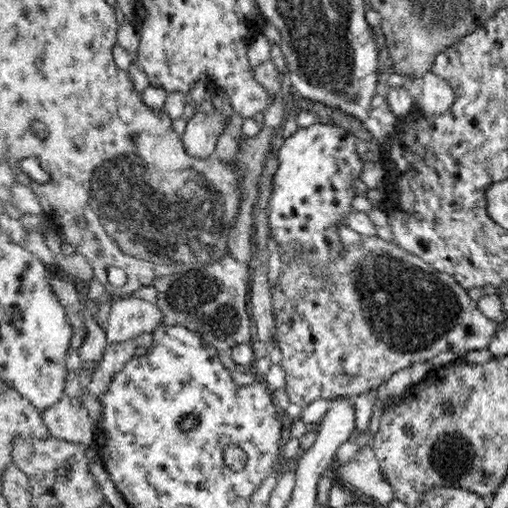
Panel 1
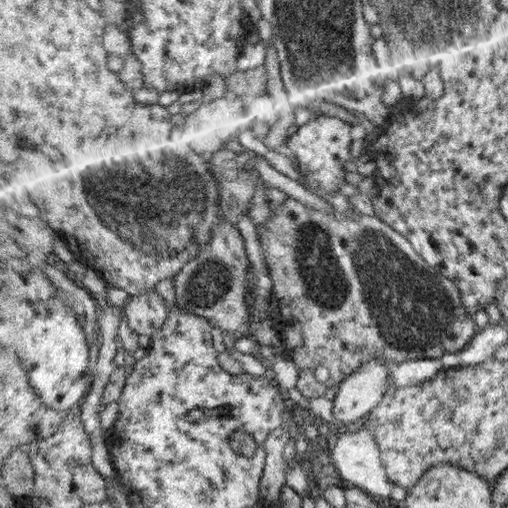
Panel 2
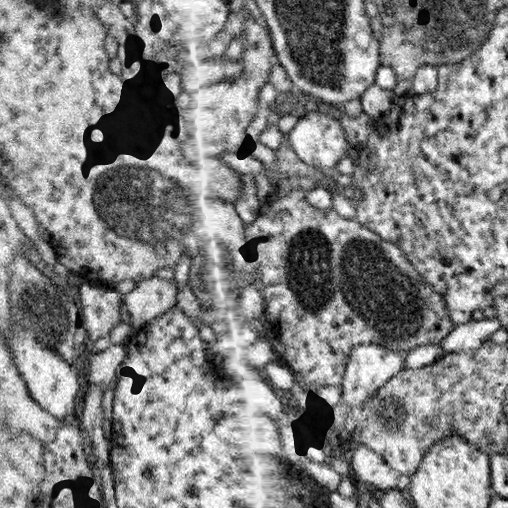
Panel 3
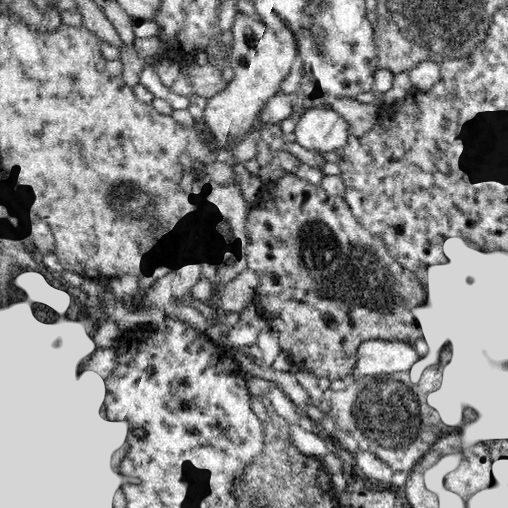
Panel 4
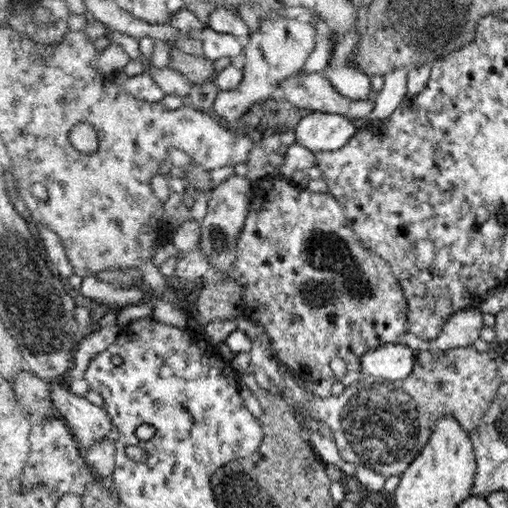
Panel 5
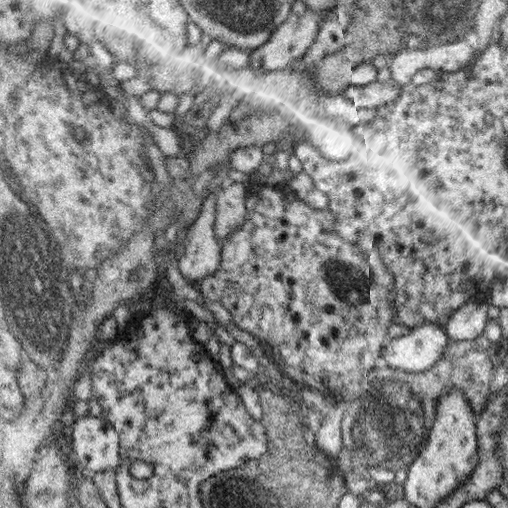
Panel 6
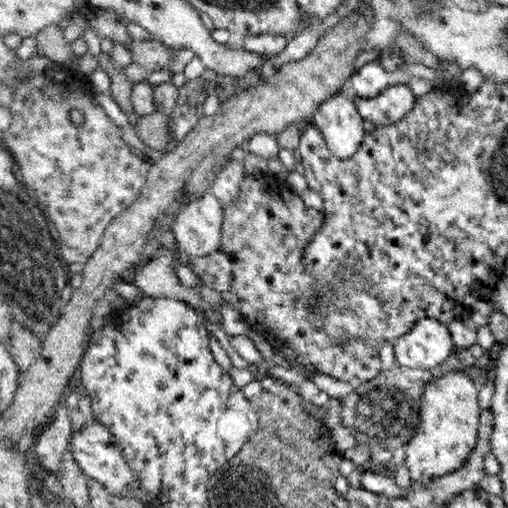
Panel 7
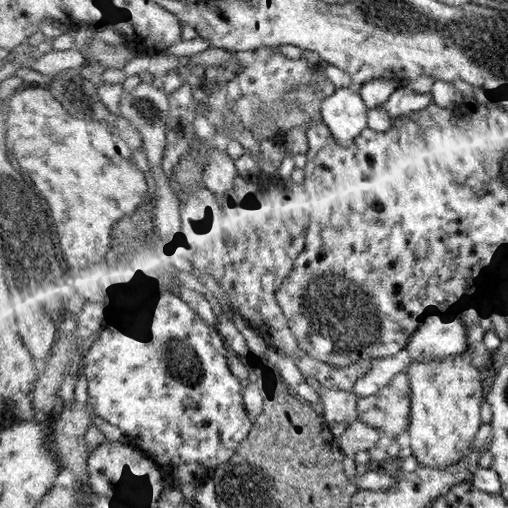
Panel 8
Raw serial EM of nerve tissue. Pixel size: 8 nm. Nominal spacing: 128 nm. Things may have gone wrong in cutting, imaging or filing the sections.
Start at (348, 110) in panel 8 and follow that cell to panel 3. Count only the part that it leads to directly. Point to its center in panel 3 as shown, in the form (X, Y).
(321, 141)

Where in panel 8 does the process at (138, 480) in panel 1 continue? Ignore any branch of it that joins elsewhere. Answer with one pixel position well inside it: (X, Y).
(165, 373)

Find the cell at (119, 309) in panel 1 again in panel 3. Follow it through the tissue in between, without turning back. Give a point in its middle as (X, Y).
(153, 297)

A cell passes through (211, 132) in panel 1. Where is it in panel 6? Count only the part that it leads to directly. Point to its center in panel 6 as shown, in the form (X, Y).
(289, 41)

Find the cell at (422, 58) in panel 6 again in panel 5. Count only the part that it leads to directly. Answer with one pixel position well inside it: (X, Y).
(394, 90)

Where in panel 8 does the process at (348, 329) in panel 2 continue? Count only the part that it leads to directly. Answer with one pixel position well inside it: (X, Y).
(267, 228)

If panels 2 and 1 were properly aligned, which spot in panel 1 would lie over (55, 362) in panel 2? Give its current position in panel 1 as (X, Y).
(33, 359)

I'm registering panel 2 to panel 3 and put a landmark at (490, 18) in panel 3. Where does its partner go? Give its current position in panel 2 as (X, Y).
(486, 22)

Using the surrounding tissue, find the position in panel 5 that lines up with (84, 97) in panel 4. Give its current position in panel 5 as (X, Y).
(88, 92)

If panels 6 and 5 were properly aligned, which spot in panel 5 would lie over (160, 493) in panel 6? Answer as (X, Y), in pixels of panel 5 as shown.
(163, 479)

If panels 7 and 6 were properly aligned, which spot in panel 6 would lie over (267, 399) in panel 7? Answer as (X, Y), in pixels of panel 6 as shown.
(267, 412)

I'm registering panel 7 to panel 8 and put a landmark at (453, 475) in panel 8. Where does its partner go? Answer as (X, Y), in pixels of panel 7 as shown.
(449, 471)

